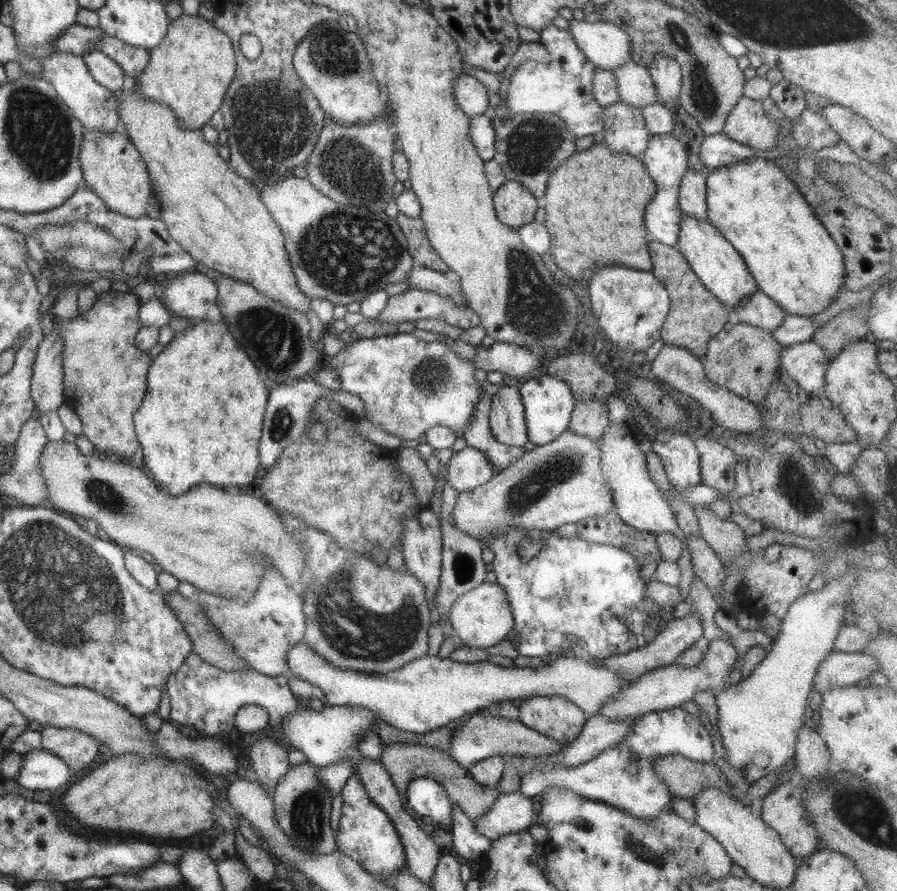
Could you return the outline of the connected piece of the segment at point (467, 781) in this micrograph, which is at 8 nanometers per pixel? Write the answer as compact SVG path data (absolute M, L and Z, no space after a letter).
M382 743L383 752L379 756L378 761L384 766L384 770L391 778L392 784L397 790L397 794L401 797L403 808L411 818L416 818L413 810L407 806L407 796L405 790L407 786L414 780L419 778L427 778L433 780L444 789L444 792L450 798L451 802L455 803L467 818L473 820L481 817L483 813L489 811L489 807L495 803L497 795L500 794L497 788L489 788L474 782L468 772L461 768L447 753L442 751L433 751L429 747L425 747L415 743Z

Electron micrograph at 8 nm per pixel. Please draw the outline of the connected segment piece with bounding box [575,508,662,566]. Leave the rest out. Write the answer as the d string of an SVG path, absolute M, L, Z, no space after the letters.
M611 508L603 516L589 516L576 522L576 536L593 544L608 544L619 547L633 556L635 563L642 566L647 562L659 562L661 556L655 535L639 532L627 526Z

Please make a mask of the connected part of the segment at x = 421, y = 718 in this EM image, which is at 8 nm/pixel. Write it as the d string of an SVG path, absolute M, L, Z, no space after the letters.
M301 640L287 650L285 654L285 665L288 669L288 675L294 675L299 679L316 686L321 692L329 698L332 706L362 707L371 715L374 715L379 721L387 723L397 730L413 732L413 734L423 734L435 730L453 720L457 720L464 715L471 715L476 712L482 712L493 703L502 701L518 703L519 701L536 696L557 695L577 706L585 719L598 715L598 709L612 700L612 696L617 691L624 690L633 682L625 683L613 672L601 669L599 666L593 666L592 661L575 657L573 659L565 658L561 653L554 655L549 665L541 668L502 668L486 662L477 663L453 663L448 658L441 659L437 656L424 655L420 658L410 660L401 669L389 672L383 675L366 675L353 670L340 670L328 664L325 659L318 656Z

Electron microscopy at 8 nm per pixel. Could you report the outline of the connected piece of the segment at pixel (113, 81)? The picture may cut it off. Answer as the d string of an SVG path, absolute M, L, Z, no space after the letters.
M101 51L85 53L81 58L93 80L96 80L97 84L100 84L109 92L121 90L121 86L129 80L119 68L119 65Z

